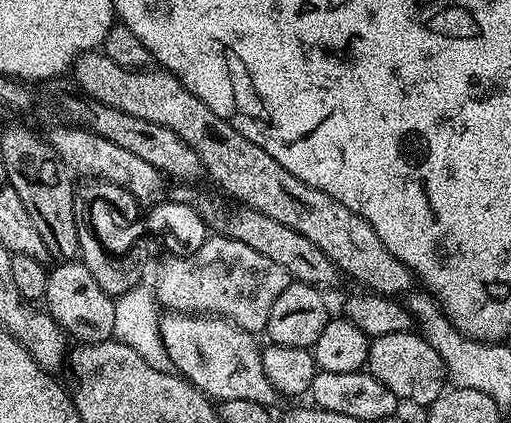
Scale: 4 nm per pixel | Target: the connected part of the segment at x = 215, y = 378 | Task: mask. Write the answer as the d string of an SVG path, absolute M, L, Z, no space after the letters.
M166 311L160 322L170 365L206 396L217 402L247 398L247 402L266 406L278 399L279 393L267 382L267 374L263 374L261 348L250 333L219 316L205 314Z

